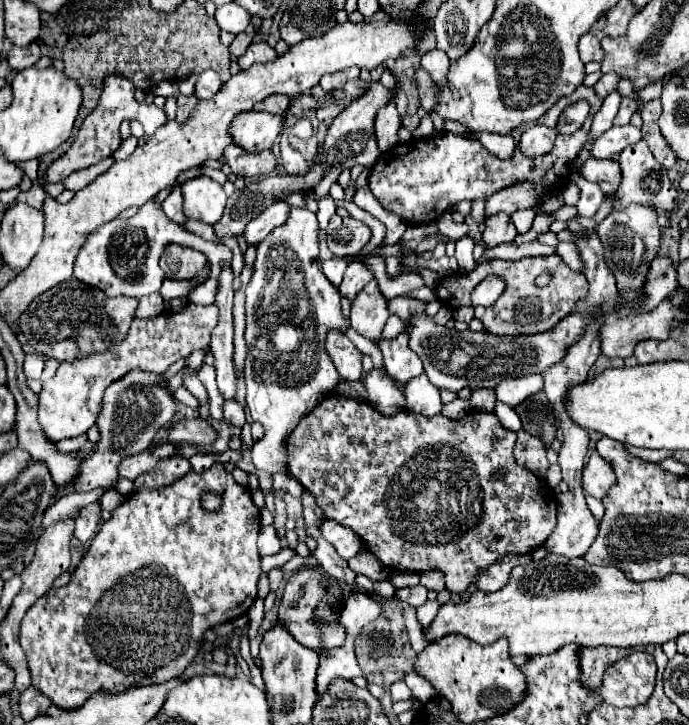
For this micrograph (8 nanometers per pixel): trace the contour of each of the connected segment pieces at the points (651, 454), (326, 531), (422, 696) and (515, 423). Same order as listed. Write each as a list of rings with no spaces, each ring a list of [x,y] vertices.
[[[627,447],[627,451],[635,457],[641,457],[645,461],[653,461],[653,463],[661,463],[673,455],[671,451],[649,451],[649,449],[643,451],[643,449],[635,449],[635,447]]]
[[[327,519],[319,527],[319,531],[321,531],[323,539],[327,543],[331,543],[335,547],[335,551],[339,553],[339,557],[343,557],[343,559],[351,559],[361,550],[361,541],[359,541],[357,533],[335,523],[335,521],[331,521],[331,519]]]
[[[409,673],[409,675],[405,677],[405,683],[407,683],[407,687],[413,691],[413,695],[415,695],[419,701],[423,701],[423,703],[427,703],[431,697],[437,695],[435,689],[431,687],[431,683],[425,681],[425,679],[423,679],[421,675],[417,675],[417,673]]]
[[[497,401],[493,413],[499,417],[499,421],[501,421],[501,425],[503,425],[505,429],[509,429],[509,431],[519,431],[519,429],[521,429],[519,415],[517,415],[513,409],[509,409],[507,405],[501,405],[501,403]]]

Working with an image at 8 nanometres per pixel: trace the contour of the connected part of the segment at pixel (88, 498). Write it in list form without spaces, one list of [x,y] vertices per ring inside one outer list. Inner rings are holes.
[[[89,491],[89,493],[81,493],[81,495],[79,495],[79,493],[73,493],[73,495],[69,495],[69,497],[59,499],[59,501],[51,507],[51,513],[45,511],[39,531],[43,531],[47,525],[51,525],[51,521],[55,523],[55,521],[63,519],[63,517],[69,515],[69,513],[77,513],[77,511],[83,509],[85,505],[97,501],[101,495],[103,495],[103,491],[97,491],[97,493],[95,493],[95,491]]]

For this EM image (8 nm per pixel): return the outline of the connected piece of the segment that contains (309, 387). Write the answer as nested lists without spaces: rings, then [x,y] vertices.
[[[291,207],[287,221],[275,231],[271,231],[257,247],[257,259],[253,267],[253,277],[247,285],[247,359],[245,359],[245,385],[247,385],[247,407],[255,421],[265,427],[265,437],[257,441],[251,449],[251,459],[255,469],[267,471],[271,475],[287,471],[285,439],[291,429],[297,427],[301,417],[305,417],[319,401],[331,393],[331,363],[327,363],[325,337],[329,329],[345,329],[349,321],[341,315],[339,291],[323,275],[319,263],[319,241],[317,241],[317,217],[309,209]]]

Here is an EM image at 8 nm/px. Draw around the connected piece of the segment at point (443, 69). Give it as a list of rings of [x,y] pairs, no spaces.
[[[433,49],[421,57],[421,67],[427,69],[435,81],[443,81],[447,73],[447,65],[449,65],[449,57],[443,49]]]

